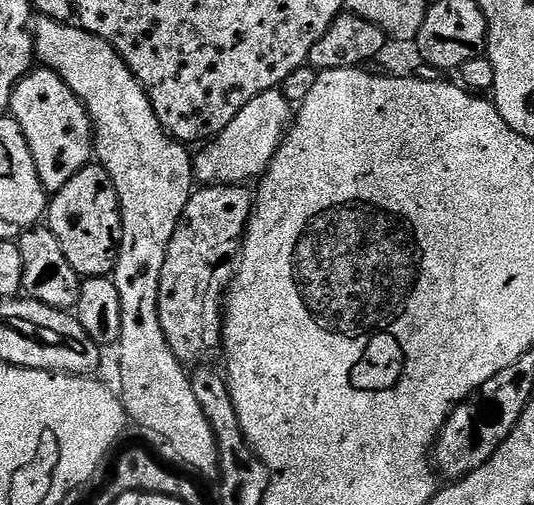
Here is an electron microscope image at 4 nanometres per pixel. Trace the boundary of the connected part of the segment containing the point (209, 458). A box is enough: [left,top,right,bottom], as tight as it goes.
[31,16,219,474]

